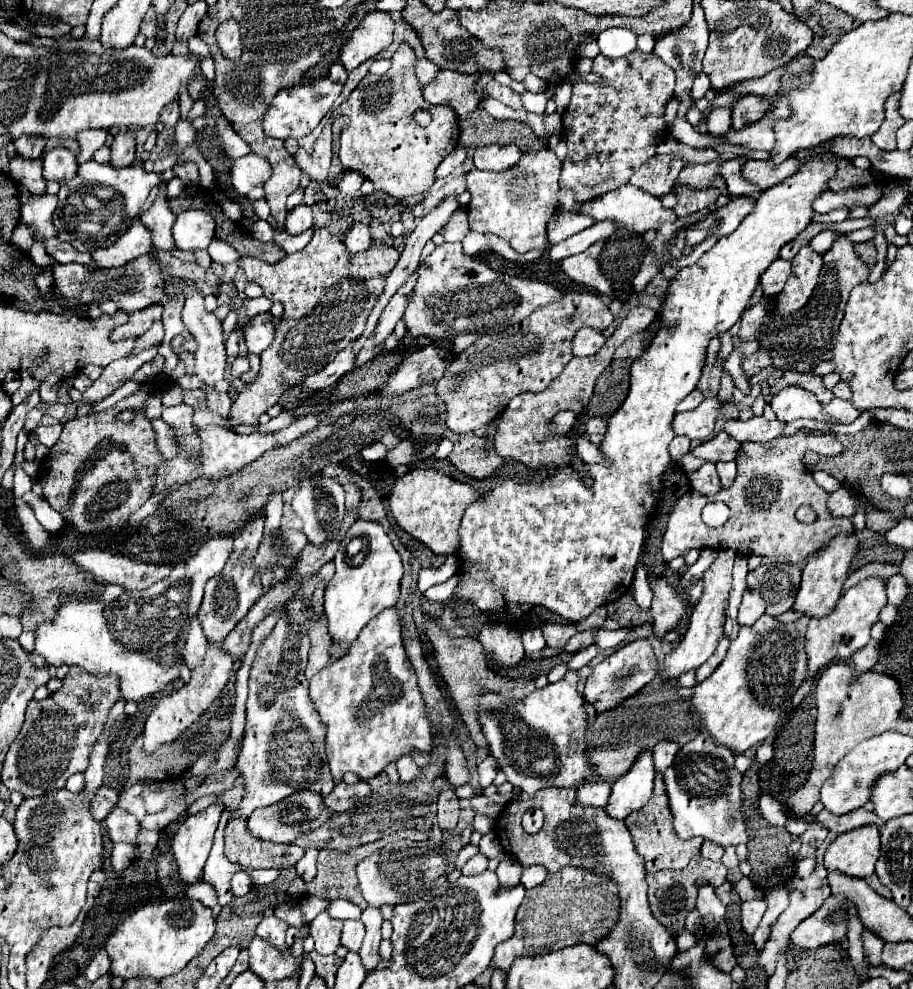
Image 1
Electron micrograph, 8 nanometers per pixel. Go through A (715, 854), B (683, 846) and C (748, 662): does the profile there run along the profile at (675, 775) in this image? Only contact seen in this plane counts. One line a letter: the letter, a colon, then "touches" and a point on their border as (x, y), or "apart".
A: touches (715, 843)
B: touches (672, 816)
C: touches (727, 748)

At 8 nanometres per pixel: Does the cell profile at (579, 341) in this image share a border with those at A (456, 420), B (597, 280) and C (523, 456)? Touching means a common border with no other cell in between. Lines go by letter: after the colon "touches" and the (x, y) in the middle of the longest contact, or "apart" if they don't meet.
A: touches (577, 331)
B: apart
C: touches (596, 352)

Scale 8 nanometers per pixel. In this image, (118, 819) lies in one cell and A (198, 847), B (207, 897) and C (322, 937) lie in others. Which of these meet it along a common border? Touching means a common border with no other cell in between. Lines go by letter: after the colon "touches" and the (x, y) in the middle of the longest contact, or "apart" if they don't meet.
A: apart
B: apart
C: apart

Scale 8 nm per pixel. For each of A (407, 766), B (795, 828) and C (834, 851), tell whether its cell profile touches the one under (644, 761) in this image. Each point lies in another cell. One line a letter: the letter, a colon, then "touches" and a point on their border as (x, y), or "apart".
A: apart
B: apart
C: apart

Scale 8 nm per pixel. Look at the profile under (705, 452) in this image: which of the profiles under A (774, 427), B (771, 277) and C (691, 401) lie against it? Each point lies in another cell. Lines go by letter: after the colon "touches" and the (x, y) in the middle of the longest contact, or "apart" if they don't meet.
A: touches (732, 437)
B: apart
C: apart

